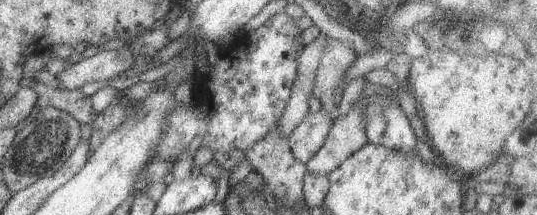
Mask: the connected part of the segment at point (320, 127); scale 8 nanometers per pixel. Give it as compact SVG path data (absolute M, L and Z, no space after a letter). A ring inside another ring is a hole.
M323 109L307 115L307 118L293 131L288 138L288 145L297 160L307 164L315 153L323 146L333 118Z

